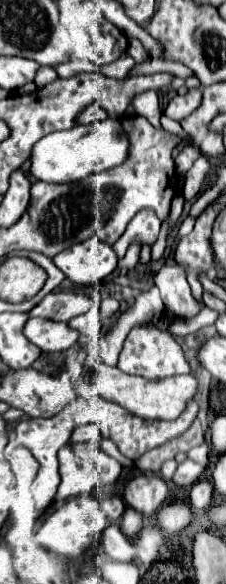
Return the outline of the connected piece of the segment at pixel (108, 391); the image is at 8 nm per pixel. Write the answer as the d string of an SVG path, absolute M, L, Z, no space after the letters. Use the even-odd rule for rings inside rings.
M101 364L95 376L95 386L97 386L97 394L109 402L119 404L121 408L129 410L135 416L141 418L177 418L185 404L195 396L197 392L197 378L193 378L191 374L185 376L171 376L165 380L145 380L141 376L129 376L123 374L119 368L111 368L107 364Z

